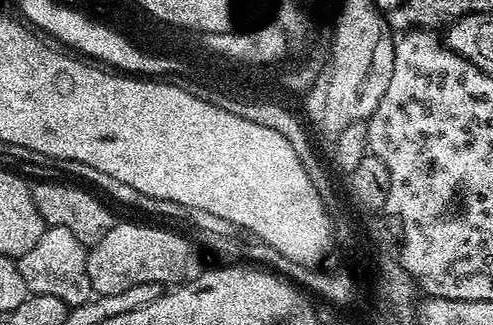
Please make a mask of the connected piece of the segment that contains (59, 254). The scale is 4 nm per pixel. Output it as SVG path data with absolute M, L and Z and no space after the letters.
M47 226L44 234L40 234L40 242L28 250L28 254L17 257L20 278L24 278L27 293L35 296L51 296L60 298L67 306L82 304L91 299L92 289L86 265L87 245L72 234L72 230L64 230L64 226Z

